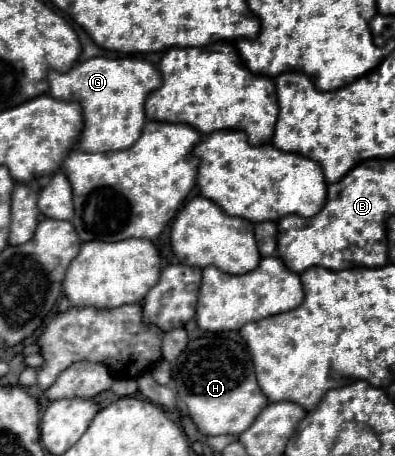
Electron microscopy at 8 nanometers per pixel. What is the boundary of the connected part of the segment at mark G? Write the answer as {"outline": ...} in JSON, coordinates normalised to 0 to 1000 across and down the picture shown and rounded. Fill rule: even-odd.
{"outline":[[[235,125],[190,143],[170,160],[124,160],[129,208],[159,221],[195,221],[210,235],[210,292],[195,327],[220,336],[327,327],[362,287],[367,274],[367,217],[382,195],[403,195],[403,151],[352,125]]]}

